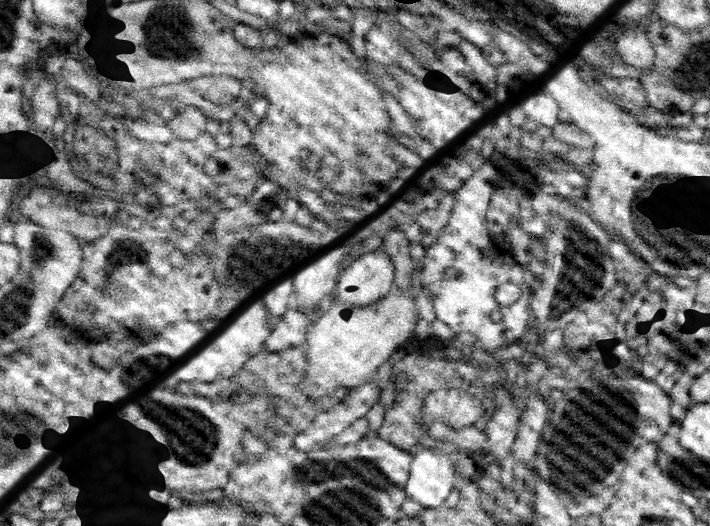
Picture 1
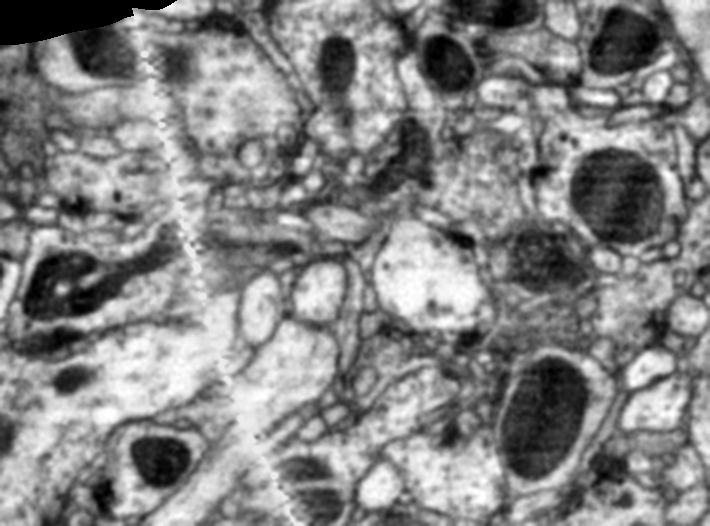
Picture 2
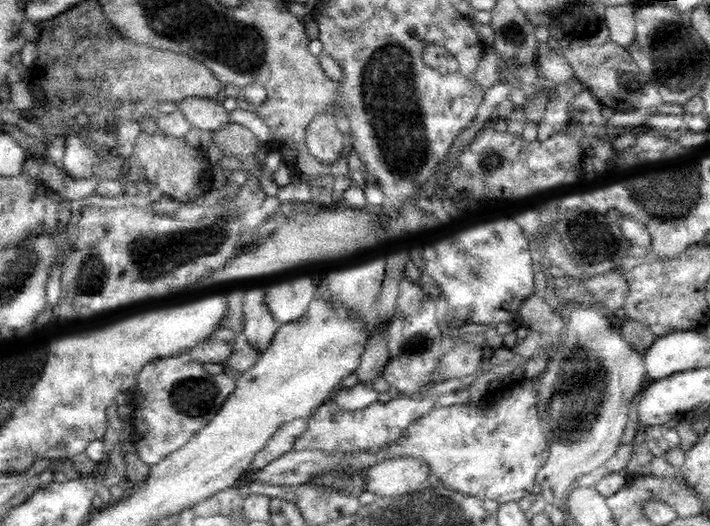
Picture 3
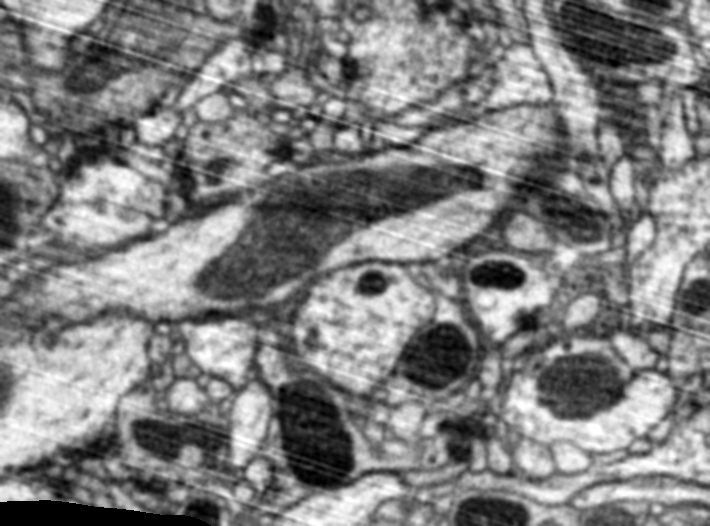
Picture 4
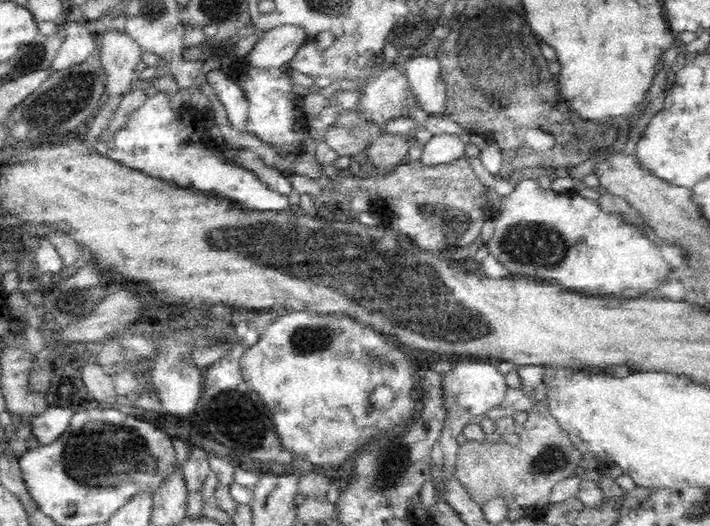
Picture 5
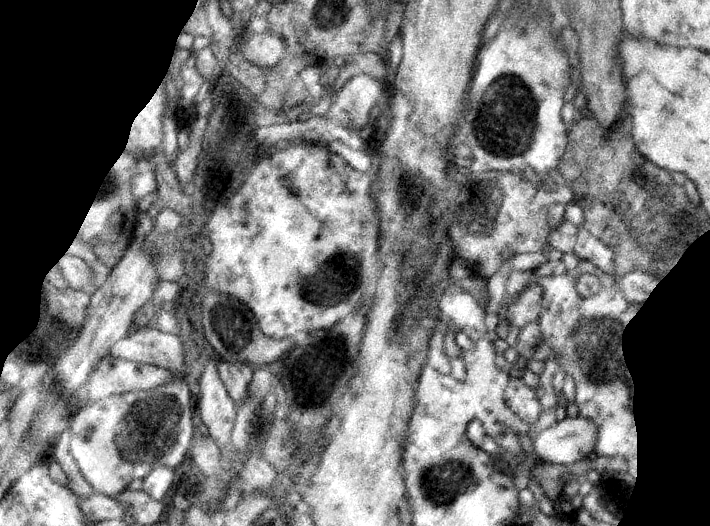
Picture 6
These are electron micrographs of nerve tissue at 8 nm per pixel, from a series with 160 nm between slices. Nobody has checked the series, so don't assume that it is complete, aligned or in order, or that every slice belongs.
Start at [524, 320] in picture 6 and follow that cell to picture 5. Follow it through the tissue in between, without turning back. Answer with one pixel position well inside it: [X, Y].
[387, 151]

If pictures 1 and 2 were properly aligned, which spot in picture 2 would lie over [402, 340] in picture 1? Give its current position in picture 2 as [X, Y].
[358, 338]

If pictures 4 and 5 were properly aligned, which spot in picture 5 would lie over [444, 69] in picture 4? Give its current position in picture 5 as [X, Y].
[214, 131]

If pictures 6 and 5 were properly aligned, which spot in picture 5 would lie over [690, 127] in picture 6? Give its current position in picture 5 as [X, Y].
[595, 72]

